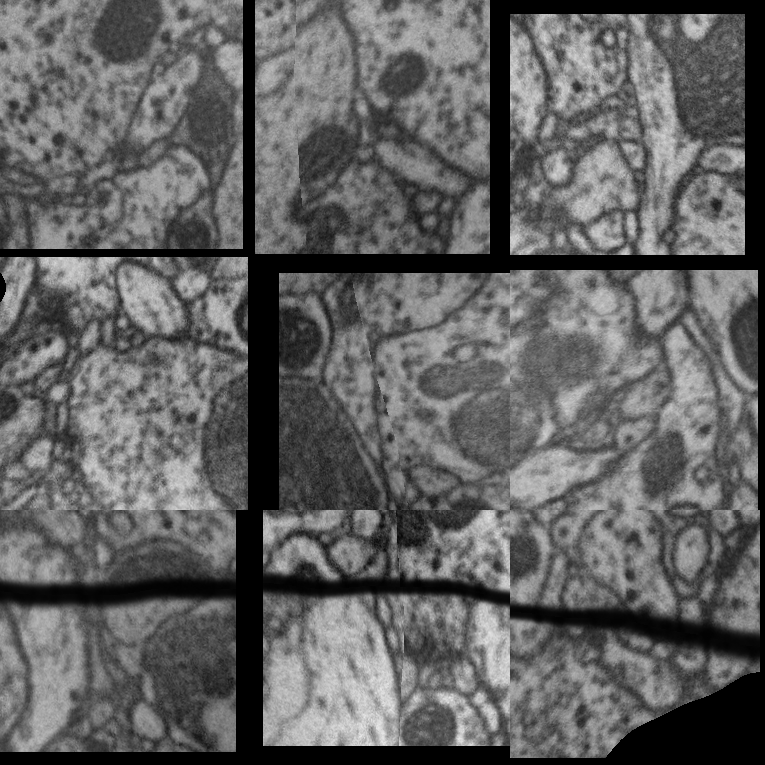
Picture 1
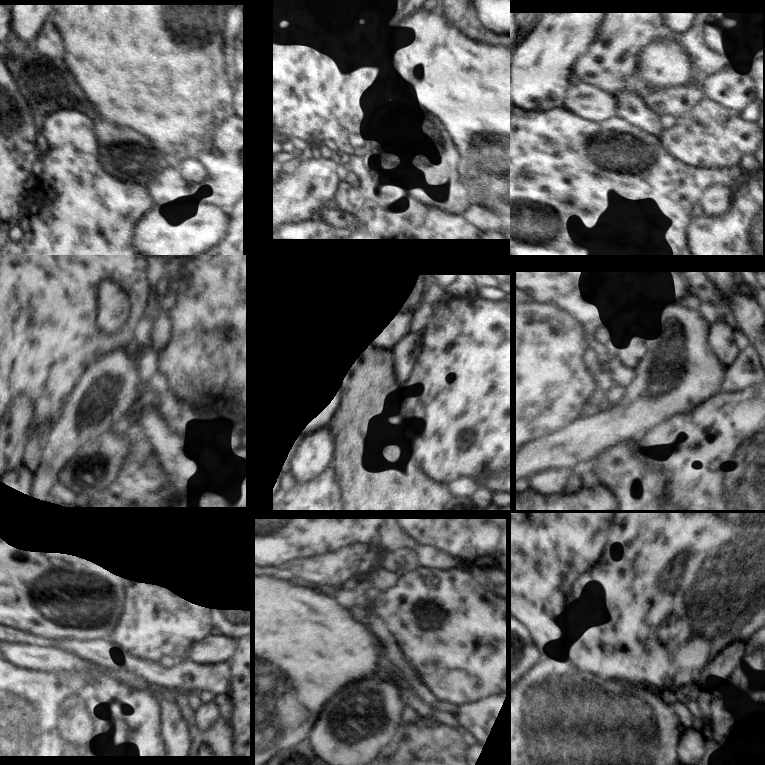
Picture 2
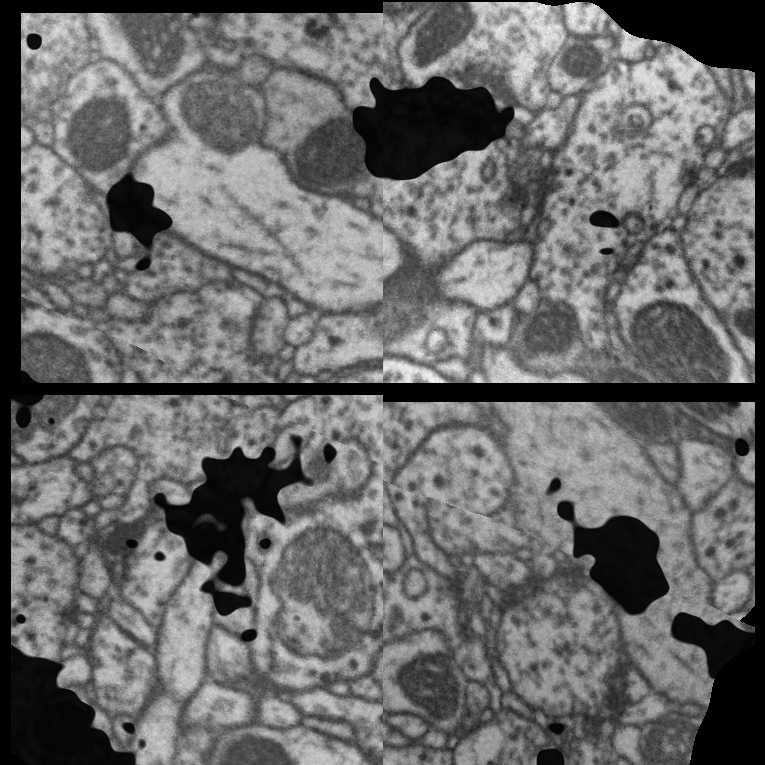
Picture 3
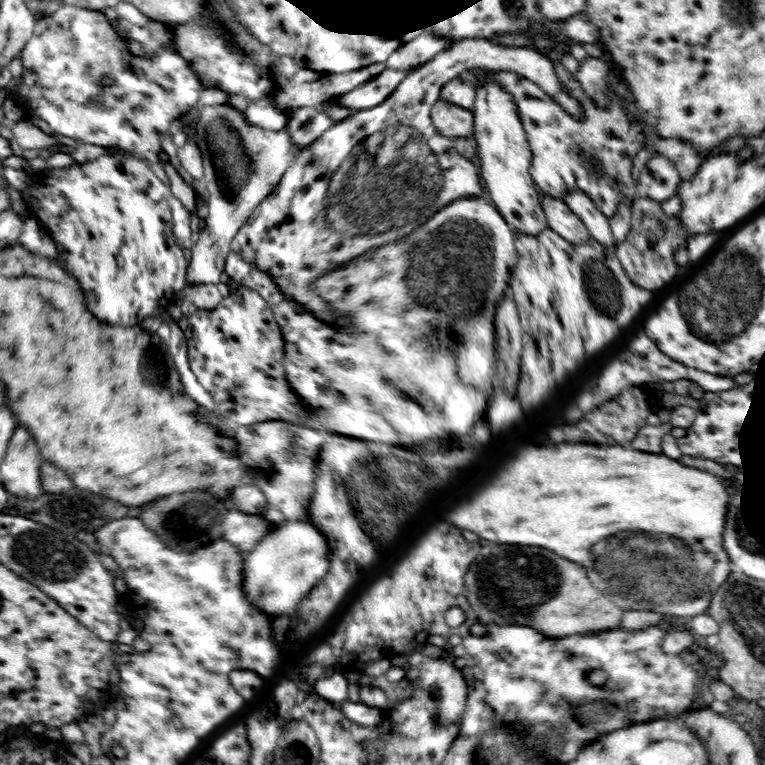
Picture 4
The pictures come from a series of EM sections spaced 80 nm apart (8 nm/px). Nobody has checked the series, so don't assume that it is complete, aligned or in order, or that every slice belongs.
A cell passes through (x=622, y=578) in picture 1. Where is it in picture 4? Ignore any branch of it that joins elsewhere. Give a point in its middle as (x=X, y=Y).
(x=660, y=180)

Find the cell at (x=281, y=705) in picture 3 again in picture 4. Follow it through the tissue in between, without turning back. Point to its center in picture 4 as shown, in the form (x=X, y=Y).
(x=424, y=48)

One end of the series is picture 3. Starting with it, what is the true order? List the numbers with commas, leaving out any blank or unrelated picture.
3, 4, 2, 1

